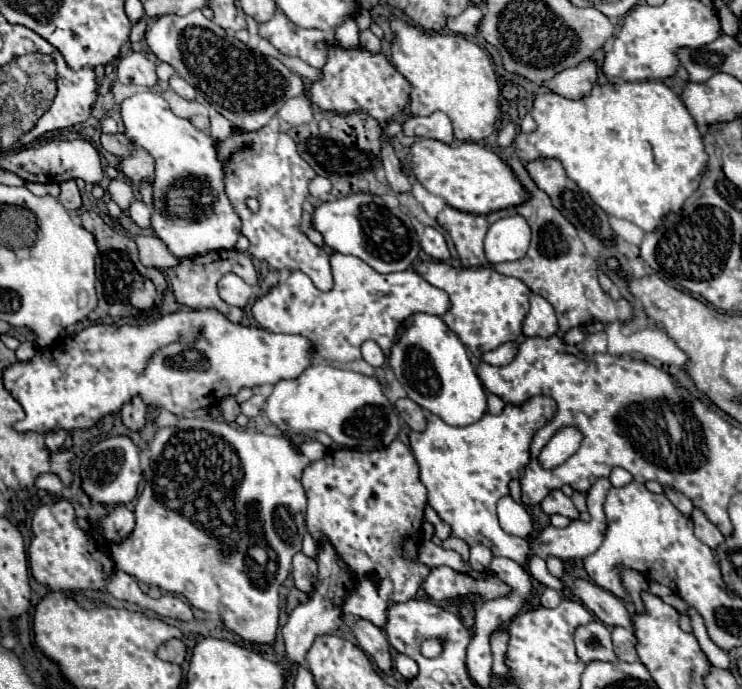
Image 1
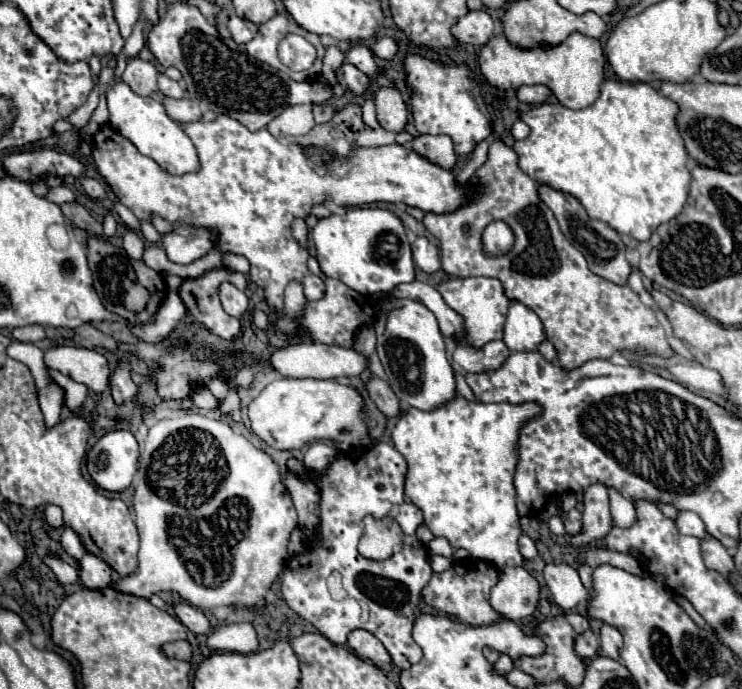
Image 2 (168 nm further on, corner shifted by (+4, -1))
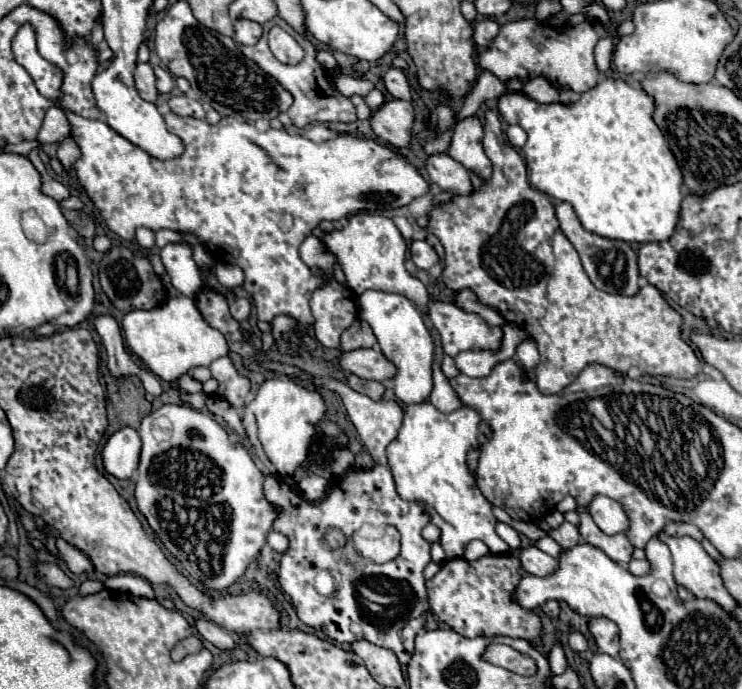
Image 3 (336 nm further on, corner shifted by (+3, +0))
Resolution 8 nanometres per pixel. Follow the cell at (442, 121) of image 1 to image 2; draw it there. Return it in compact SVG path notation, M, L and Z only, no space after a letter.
M420 135L412 141L412 149L420 153L420 157L432 161L434 165L440 165L442 169L452 171L456 167L454 145L446 135Z

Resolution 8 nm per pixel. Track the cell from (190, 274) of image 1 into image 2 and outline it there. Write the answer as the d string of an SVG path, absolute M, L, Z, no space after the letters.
M230 269L210 271L198 279L186 279L180 287L180 297L188 311L206 325L208 331L222 339L234 339L240 333L240 321L230 317L220 303L218 289L222 281L246 287L246 277Z

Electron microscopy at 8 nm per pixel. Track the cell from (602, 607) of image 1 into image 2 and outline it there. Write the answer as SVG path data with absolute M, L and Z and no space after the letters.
M548 563L544 567L544 581L554 597L554 603L564 611L570 611L576 605L586 603L590 599L588 589L582 585L578 577L578 571L566 563Z

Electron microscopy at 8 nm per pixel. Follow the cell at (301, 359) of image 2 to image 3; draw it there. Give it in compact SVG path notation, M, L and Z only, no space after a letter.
M359 348L359 350L351 350L351 352L341 352L339 360L339 368L355 374L359 378L365 380L385 380L385 378L393 378L395 376L395 368L393 364L389 364L389 360L385 360L385 356L381 352L375 352L373 348Z

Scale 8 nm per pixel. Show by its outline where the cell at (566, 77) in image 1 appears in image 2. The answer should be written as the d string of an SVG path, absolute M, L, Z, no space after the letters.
M498 33L478 55L478 65L488 85L508 91L518 89L520 85L542 83L550 87L554 97L568 109L584 109L596 101L604 81L604 63L606 59L600 41L582 33L572 33L560 45L536 45L532 49L520 49L512 45L504 33Z

